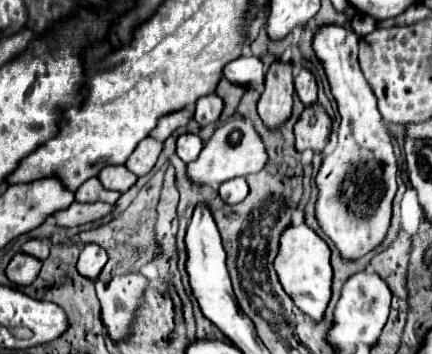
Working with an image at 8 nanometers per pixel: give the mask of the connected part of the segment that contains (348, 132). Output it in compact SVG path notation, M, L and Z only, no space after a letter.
M323 25L315 31L313 35L313 51L317 59L323 63L331 93L337 101L337 109L341 115L341 125L339 125L339 141L337 147L331 155L323 159L323 165L315 177L317 185L317 201L315 201L315 217L323 233L335 243L339 249L341 259L345 261L355 261L361 259L363 255L375 251L389 229L389 219L391 219L391 201L397 191L397 157L393 153L393 145L389 139L389 133L381 121L381 113L377 109L377 97L373 95L369 83L365 81L359 63L357 63L357 45L359 37L349 29L349 27L339 27L339 25Z

